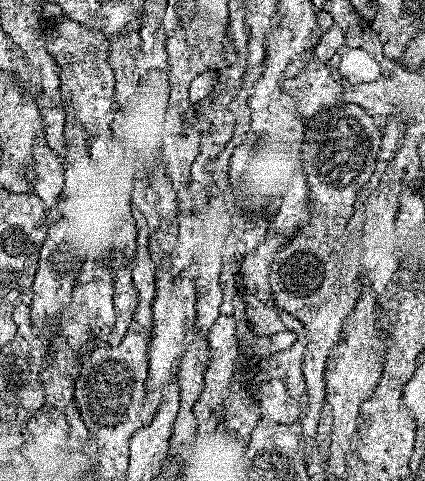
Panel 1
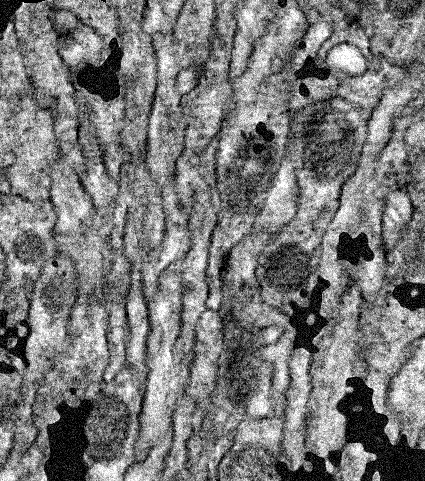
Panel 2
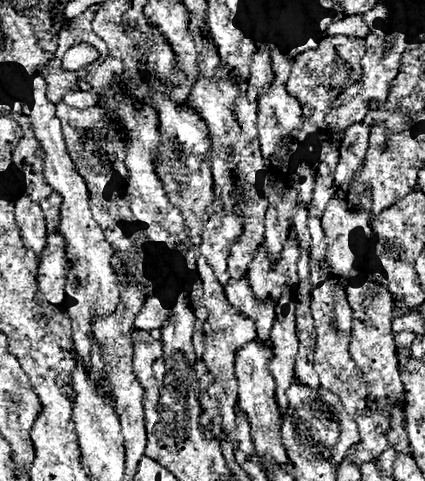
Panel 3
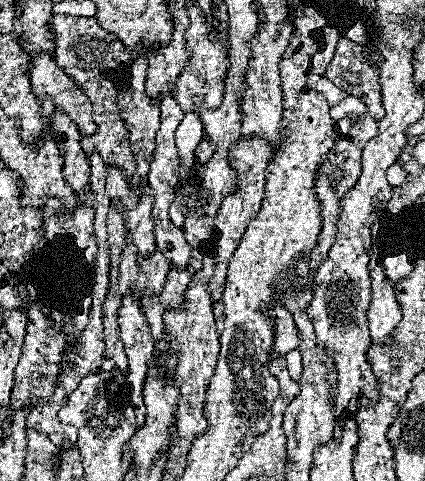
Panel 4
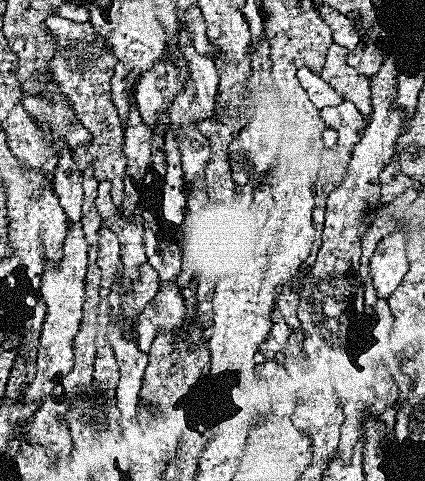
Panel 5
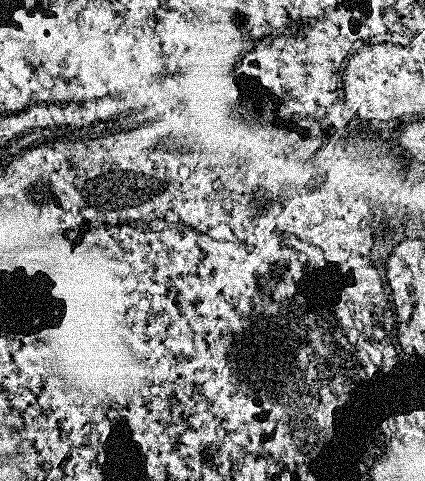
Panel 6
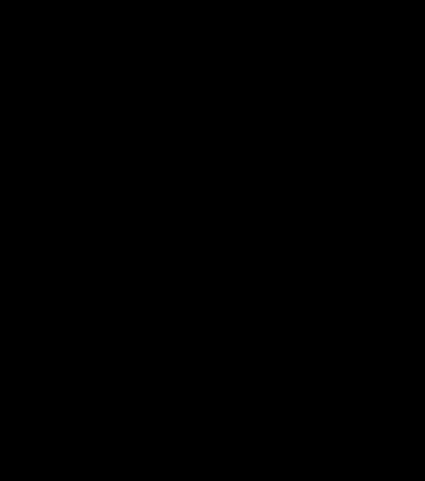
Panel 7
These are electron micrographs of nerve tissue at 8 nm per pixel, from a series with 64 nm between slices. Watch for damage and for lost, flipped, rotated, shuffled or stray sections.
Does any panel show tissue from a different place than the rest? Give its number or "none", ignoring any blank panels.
6

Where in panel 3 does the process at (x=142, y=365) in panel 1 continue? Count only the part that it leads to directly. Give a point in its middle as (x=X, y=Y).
(x=316, y=432)

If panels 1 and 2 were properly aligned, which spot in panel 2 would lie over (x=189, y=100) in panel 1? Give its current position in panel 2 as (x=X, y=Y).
(x=175, y=94)

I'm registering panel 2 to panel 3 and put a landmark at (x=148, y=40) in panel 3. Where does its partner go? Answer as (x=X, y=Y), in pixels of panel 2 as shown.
(x=279, y=42)

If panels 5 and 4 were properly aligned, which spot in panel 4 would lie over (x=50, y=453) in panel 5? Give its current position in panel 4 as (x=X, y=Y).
(x=59, y=447)

